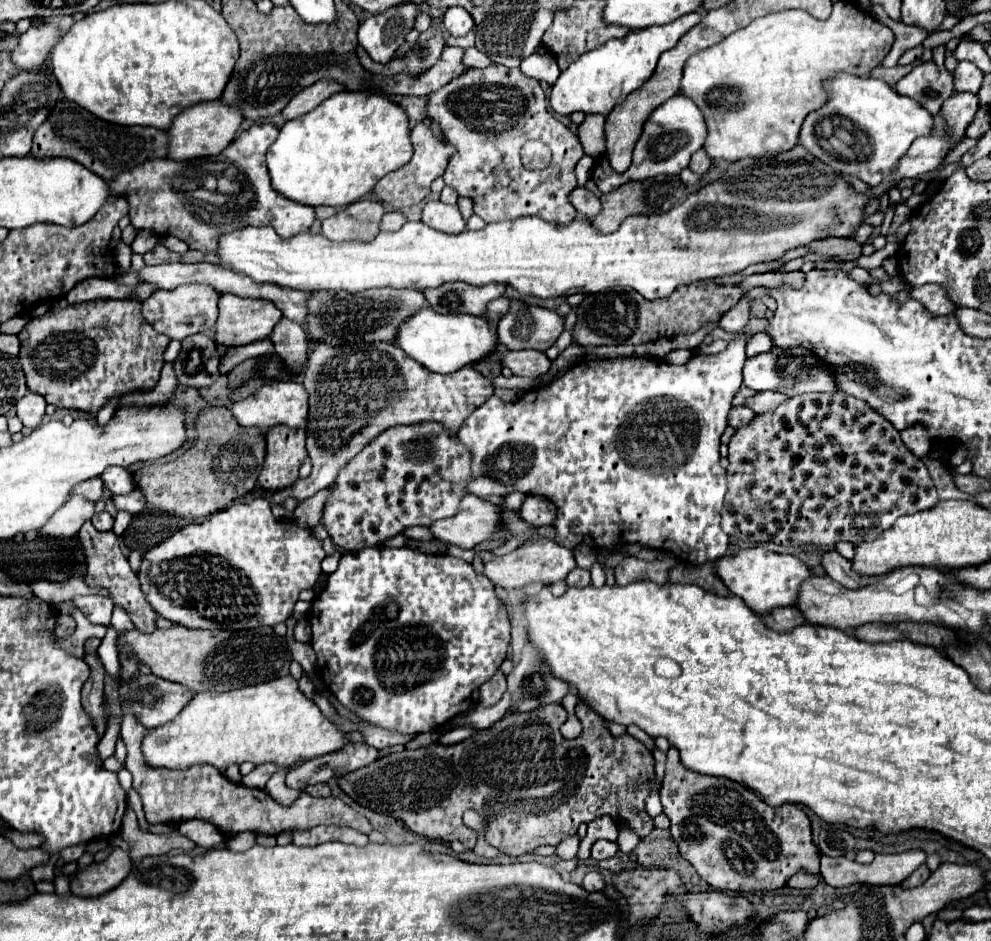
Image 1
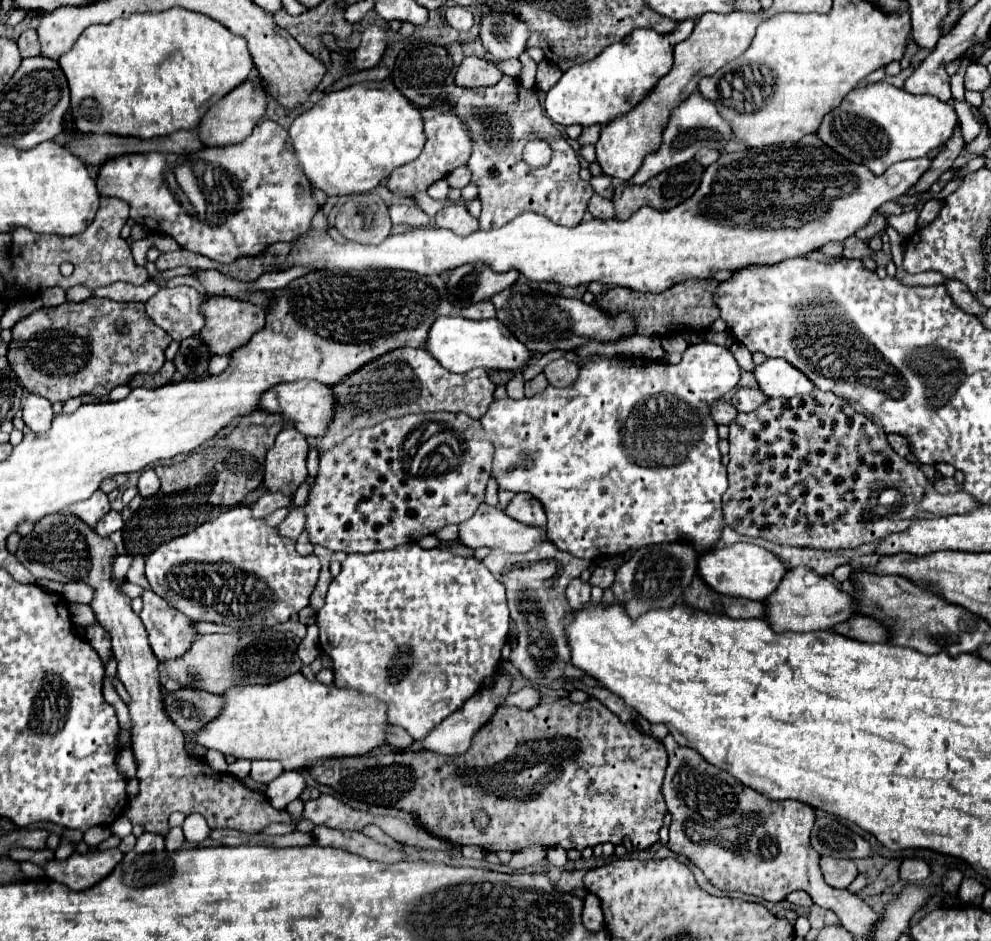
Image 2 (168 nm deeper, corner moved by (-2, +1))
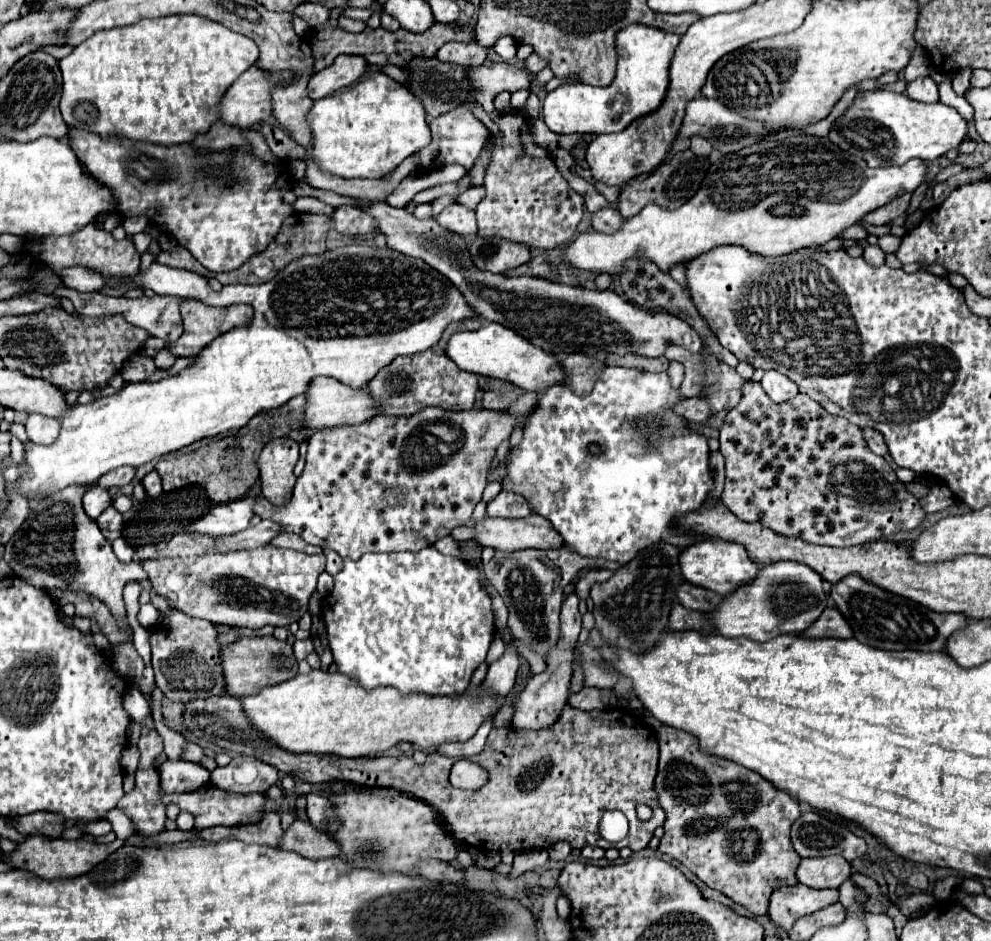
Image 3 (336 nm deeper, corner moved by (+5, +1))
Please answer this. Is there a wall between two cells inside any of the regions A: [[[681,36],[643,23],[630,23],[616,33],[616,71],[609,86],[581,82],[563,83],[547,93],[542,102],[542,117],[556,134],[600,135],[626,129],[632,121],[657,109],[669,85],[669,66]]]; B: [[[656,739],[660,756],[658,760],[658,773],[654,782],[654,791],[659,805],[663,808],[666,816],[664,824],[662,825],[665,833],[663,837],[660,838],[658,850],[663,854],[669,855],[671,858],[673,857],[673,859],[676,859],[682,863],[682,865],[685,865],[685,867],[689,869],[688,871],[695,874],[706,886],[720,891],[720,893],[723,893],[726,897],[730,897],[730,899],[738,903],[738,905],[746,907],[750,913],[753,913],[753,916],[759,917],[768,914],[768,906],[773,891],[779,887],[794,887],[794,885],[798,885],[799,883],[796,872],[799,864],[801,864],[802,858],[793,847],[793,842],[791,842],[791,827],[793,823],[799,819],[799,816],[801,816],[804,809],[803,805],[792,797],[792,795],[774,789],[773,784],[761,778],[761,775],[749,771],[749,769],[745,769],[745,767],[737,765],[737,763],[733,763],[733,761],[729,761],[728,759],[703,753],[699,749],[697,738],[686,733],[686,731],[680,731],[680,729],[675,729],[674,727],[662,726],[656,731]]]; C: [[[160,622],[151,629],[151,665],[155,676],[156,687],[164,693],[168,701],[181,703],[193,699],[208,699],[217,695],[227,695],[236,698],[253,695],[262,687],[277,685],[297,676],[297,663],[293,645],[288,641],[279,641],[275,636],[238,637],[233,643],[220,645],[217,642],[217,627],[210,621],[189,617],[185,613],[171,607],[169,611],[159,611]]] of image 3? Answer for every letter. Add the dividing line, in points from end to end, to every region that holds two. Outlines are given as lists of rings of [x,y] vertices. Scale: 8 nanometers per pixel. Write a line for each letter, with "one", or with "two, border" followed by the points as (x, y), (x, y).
A: one
B: one
C: two, border (221, 645), (217, 652), (217, 659), (221, 670), (224, 693)

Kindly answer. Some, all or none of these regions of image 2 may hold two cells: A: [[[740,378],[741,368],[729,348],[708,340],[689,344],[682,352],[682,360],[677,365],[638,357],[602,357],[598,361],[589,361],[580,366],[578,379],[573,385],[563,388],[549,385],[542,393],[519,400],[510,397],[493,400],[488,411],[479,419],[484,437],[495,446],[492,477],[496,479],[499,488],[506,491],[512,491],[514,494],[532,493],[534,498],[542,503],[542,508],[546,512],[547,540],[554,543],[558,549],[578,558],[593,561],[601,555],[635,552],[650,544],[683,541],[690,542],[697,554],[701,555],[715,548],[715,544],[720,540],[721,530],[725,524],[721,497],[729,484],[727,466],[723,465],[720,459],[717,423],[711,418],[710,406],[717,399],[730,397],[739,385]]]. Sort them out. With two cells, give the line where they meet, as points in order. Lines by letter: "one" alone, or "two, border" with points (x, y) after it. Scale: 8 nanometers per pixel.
A: one

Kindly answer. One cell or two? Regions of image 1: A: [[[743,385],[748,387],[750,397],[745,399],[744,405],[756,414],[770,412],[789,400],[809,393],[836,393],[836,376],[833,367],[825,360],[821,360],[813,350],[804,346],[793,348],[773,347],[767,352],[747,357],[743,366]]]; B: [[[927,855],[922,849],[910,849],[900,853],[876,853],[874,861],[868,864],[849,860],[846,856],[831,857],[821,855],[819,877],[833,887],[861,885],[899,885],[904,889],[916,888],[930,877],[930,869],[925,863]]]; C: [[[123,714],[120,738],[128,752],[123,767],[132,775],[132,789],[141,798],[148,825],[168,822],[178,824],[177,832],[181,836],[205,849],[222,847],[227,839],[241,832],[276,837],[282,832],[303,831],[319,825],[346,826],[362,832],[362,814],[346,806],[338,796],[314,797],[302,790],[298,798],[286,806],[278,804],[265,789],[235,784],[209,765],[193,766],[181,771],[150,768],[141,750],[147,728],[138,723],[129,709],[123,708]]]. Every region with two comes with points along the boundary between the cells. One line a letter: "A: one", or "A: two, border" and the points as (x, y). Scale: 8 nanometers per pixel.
A: two, border (752, 393), (764, 390), (777, 390), (788, 397)
B: two, border (925, 863), (921, 863), (899, 885)
C: two, border (178, 825), (186, 819), (194, 817), (209, 821), (226, 839)

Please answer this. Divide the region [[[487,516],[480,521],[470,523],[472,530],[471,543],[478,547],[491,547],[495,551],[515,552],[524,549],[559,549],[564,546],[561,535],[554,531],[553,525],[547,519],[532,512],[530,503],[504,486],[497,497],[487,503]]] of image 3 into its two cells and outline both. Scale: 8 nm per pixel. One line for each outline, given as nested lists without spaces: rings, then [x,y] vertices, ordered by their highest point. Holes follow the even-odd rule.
[[[504,486],[497,497],[487,503],[487,516],[493,518],[522,519],[532,513],[530,503]]]
[[[530,513],[522,519],[483,517],[480,521],[470,523],[472,530],[471,543],[478,547],[491,547],[495,551],[515,552],[524,549],[559,549],[564,546],[561,535],[554,531],[553,525],[547,519]]]

